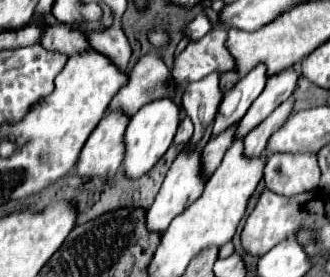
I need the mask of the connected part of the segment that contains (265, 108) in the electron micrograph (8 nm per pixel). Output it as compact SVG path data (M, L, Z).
M285 69L273 77L269 77L263 93L253 101L253 105L249 107L249 111L245 113L245 117L237 123L237 131L235 131L235 139L241 141L253 127L257 127L271 111L275 111L283 101L287 101L295 89L295 81L297 81L297 71Z

